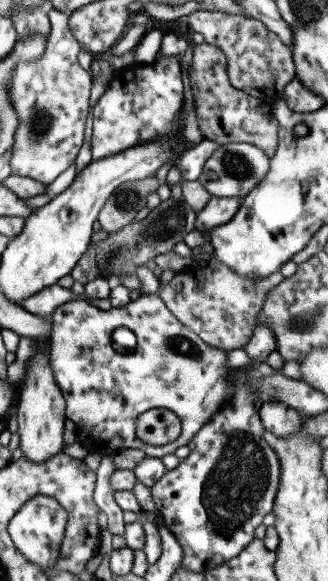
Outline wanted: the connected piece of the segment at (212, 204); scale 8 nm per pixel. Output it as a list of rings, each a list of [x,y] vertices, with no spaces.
[[[210,196],[205,207],[196,212],[193,223],[195,229],[207,232],[216,225],[227,223],[235,215],[240,202],[241,199],[237,196],[224,198]]]

